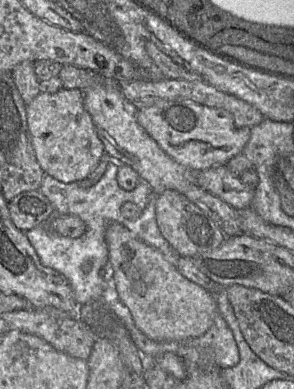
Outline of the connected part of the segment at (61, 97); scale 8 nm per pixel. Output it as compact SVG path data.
M62 88L54 94L40 92L26 106L26 114L31 144L43 172L63 183L86 179L105 150L84 107L84 91Z

